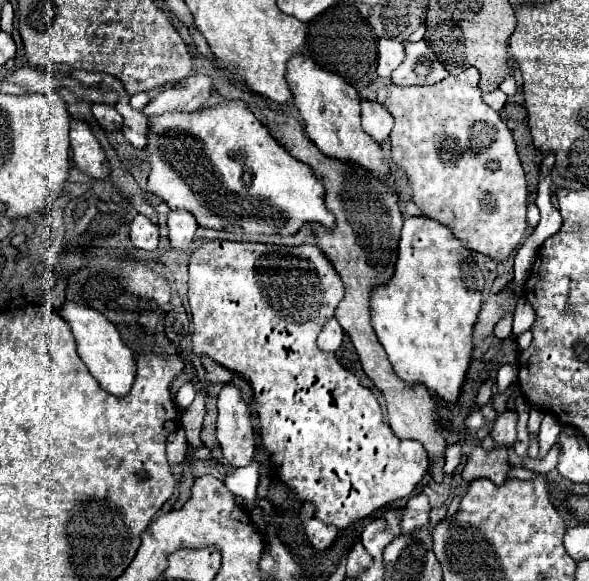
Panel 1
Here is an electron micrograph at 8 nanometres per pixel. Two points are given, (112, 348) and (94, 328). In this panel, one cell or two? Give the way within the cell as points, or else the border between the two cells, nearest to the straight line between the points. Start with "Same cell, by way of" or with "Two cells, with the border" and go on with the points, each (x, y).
Same cell, by way of (111, 348)

